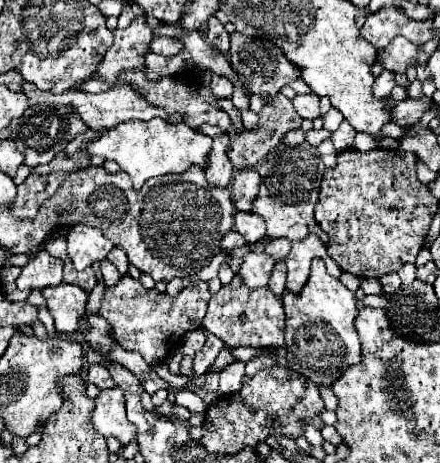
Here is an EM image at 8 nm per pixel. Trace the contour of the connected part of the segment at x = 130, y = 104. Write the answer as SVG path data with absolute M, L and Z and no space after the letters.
M25 83L25 89L23 93L29 97L29 103L31 105L71 105L73 111L83 119L83 123L91 129L109 129L121 121L127 121L127 119L153 119L153 117L161 117L165 121L173 121L173 123L179 123L183 117L175 117L171 119L171 115L167 115L163 109L157 109L153 105L149 105L143 97L139 97L139 93L133 93L133 89L129 89L129 85L117 85L109 91L103 91L101 95L91 95L91 93L83 93L83 91L75 91L75 89L69 89L65 93L51 93L51 91L39 91L35 85L29 85Z

